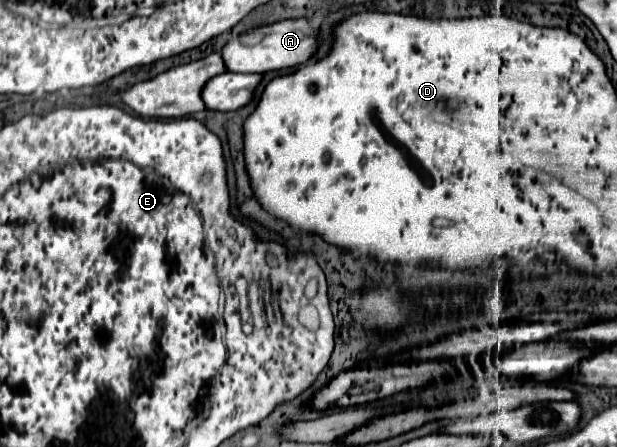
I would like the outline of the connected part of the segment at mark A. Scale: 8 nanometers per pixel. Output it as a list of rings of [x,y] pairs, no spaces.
[[[291,19],[291,21],[273,23],[273,25],[263,25],[263,29],[249,29],[241,37],[231,39],[223,47],[221,57],[223,57],[227,71],[267,73],[267,71],[287,69],[297,63],[305,63],[309,55],[315,51],[315,45],[317,45],[317,31],[305,19]]]

